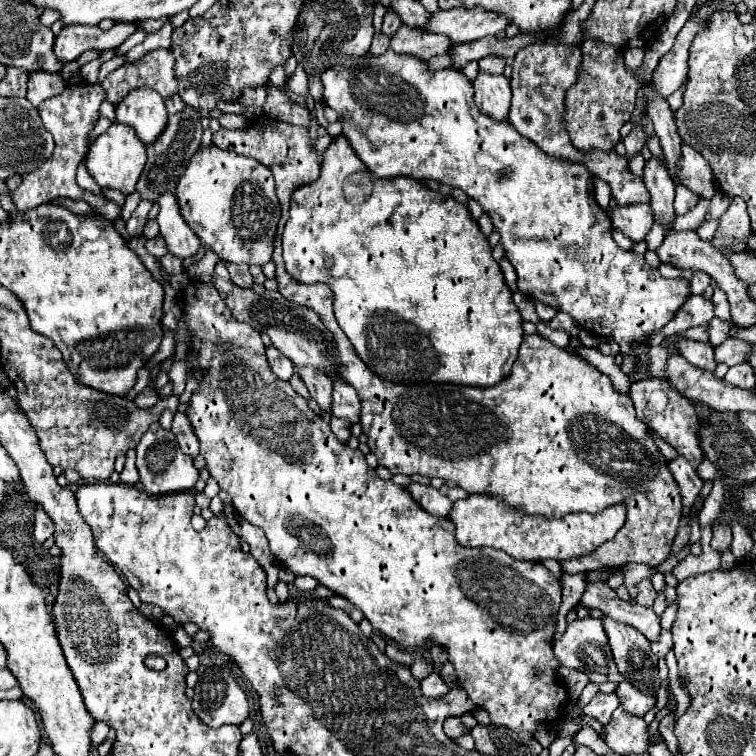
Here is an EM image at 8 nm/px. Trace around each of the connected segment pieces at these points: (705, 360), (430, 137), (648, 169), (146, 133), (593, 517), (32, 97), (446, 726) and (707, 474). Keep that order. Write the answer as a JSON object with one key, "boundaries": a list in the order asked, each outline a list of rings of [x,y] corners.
{"boundaries":[[[[681,338],[677,342],[677,350],[695,368],[701,368],[701,370],[707,370],[707,372],[715,372],[715,352],[713,352],[715,348],[711,344]]],[[[387,50],[383,56],[343,58],[321,74],[321,82],[325,86],[325,106],[339,114],[343,136],[371,174],[377,178],[409,176],[415,180],[435,180],[461,188],[467,196],[475,198],[501,234],[505,256],[517,272],[519,290],[531,300],[567,312],[581,328],[615,340],[621,356],[633,356],[637,376],[641,380],[651,376],[651,344],[647,338],[659,332],[691,298],[691,286],[685,278],[663,278],[645,262],[645,256],[615,244],[611,220],[595,202],[593,176],[583,164],[557,160],[535,146],[535,142],[523,138],[509,122],[497,122],[481,114],[473,100],[473,86],[461,70],[429,72],[423,60]]],[[[651,156],[643,168],[643,180],[651,194],[651,208],[657,220],[665,226],[675,218],[673,198],[675,198],[675,180],[671,180],[667,166],[661,158]]],[[[137,88],[123,98],[115,110],[115,120],[135,128],[139,140],[149,146],[155,142],[167,126],[167,108],[165,102],[155,90]]],[[[471,494],[453,504],[449,520],[455,524],[455,538],[461,542],[461,546],[491,546],[507,552],[515,560],[541,562],[545,558],[553,558],[561,562],[567,558],[589,554],[599,544],[611,540],[625,524],[625,506],[615,504],[599,514],[575,512],[559,520],[547,520],[539,516],[525,516],[511,506],[503,506],[495,498]]],[[[35,72],[29,76],[29,88],[27,88],[27,100],[33,106],[39,106],[43,100],[57,96],[65,90],[65,82],[61,74],[51,72]]],[[[457,716],[445,718],[445,722],[443,722],[443,730],[445,730],[445,734],[447,734],[449,738],[457,738],[457,736],[463,736],[463,734],[469,732],[469,730],[461,724],[461,720],[459,720]]],[[[701,458],[701,464],[697,468],[697,474],[703,480],[713,480],[713,478],[719,476],[719,470],[715,470],[715,466],[711,466],[711,462],[707,462],[707,458]]]]}

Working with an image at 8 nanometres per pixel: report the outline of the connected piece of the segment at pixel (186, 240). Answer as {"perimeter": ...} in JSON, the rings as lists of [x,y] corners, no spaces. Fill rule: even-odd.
{"perimeter":[[[167,192],[159,198],[157,204],[161,208],[157,222],[161,228],[161,236],[165,238],[165,244],[167,244],[167,252],[175,254],[177,258],[195,256],[201,242],[193,234],[193,230],[187,226],[187,222],[183,222],[175,196],[171,192]]]}

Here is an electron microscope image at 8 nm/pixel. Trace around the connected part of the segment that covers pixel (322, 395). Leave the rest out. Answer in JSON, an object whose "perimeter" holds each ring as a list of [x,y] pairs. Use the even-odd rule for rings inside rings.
{"perimeter":[[[295,368],[295,374],[301,376],[311,398],[323,410],[323,416],[329,416],[331,414],[331,392],[333,392],[331,378],[319,370],[313,370],[313,368]]]}

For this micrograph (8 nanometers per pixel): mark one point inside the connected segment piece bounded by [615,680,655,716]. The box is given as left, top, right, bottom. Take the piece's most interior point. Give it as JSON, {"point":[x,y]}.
{"point":[631,699]}

